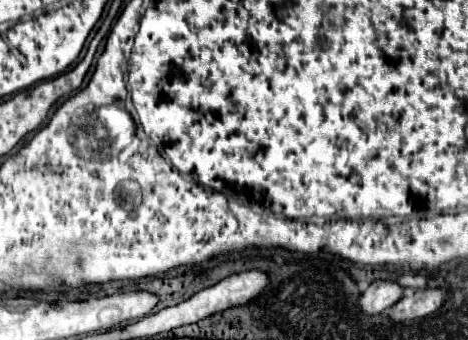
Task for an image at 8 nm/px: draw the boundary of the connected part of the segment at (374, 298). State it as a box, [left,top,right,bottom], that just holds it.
[357,280,403,316]

